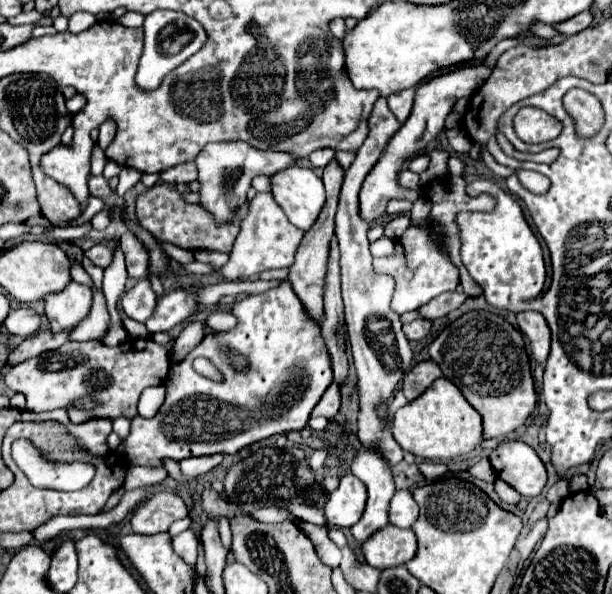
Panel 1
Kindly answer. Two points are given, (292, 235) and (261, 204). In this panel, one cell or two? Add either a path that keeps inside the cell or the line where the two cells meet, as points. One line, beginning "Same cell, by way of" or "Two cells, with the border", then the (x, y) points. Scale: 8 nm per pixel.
Same cell, by way of (278, 229)

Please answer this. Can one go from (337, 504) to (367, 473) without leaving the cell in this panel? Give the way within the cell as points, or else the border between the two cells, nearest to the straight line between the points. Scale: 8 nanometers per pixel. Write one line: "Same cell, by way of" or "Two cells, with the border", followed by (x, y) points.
Two cells, with the border (349, 530), (360, 520), (360, 517), (364, 514), (366, 500), (366, 490), (364, 483), (362, 483), (360, 479), (358, 479), (354, 474), (351, 473)

